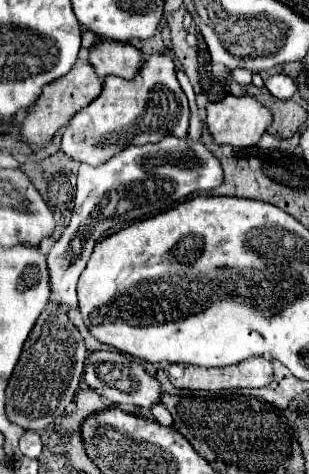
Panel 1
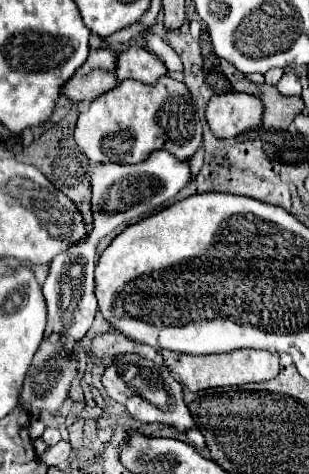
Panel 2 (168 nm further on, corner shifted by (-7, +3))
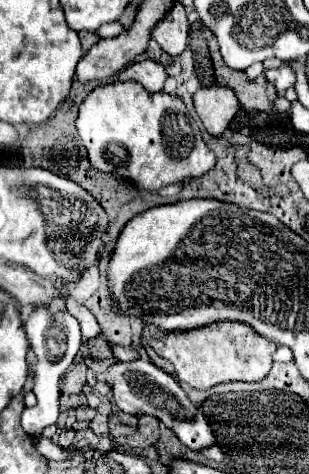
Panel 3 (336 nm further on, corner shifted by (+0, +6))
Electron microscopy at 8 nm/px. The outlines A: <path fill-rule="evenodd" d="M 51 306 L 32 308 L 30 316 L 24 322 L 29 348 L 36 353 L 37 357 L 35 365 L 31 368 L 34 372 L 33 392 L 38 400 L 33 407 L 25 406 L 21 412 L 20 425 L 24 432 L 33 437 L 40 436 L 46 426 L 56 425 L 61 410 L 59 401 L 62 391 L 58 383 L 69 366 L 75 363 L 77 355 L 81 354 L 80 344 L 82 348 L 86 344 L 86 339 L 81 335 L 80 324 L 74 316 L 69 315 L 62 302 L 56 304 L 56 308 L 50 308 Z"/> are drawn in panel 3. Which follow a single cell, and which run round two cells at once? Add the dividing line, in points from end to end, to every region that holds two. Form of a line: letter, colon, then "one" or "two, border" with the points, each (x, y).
A: one

